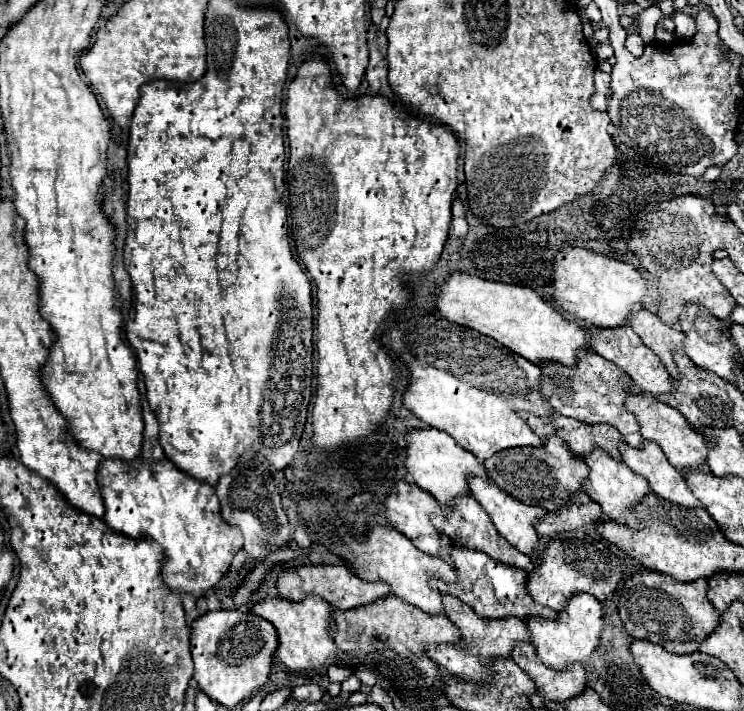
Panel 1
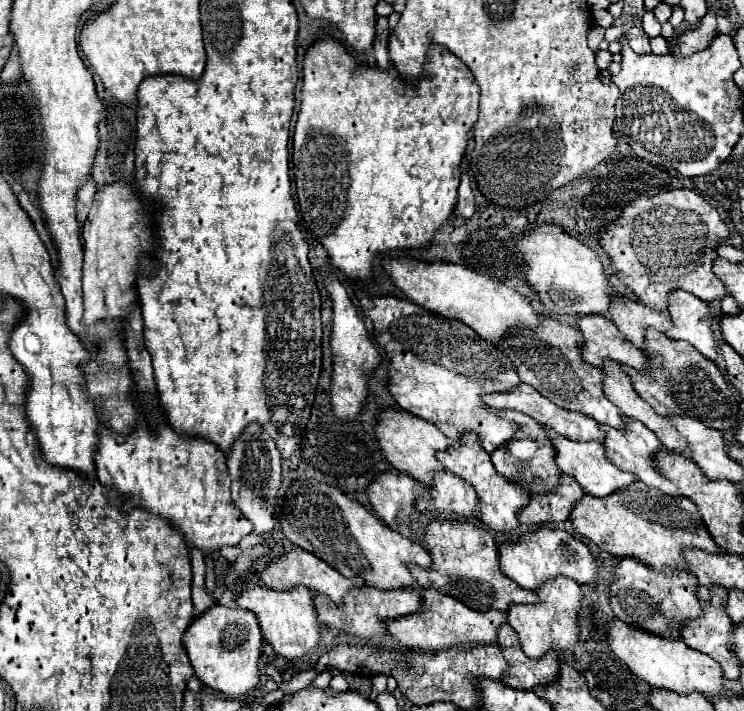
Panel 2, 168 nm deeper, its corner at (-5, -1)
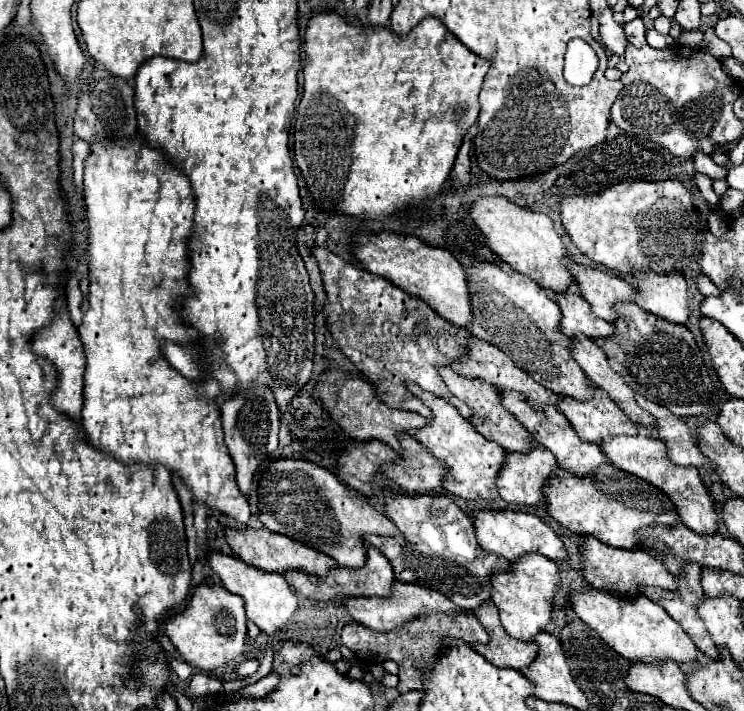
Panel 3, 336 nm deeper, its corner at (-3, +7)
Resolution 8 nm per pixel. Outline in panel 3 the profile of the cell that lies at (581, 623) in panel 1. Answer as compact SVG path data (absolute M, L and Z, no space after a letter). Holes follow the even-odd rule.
M524 555L512 563L512 571L496 571L492 575L492 601L498 609L502 627L514 639L532 641L536 633L546 631L552 613L552 597L560 581L560 569L556 563L544 559L542 555Z

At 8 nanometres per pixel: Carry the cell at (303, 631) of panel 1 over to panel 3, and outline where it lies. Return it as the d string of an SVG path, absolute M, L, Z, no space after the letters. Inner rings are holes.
M206 551L206 559L208 559L208 565L212 567L212 571L222 579L222 585L228 591L232 591L244 599L246 617L252 623L256 623L264 633L274 635L276 629L284 627L286 621L296 611L296 607L298 607L296 593L292 591L292 587L288 585L288 581L284 579L282 573L264 573L264 571L240 561L238 557L224 555L220 551Z

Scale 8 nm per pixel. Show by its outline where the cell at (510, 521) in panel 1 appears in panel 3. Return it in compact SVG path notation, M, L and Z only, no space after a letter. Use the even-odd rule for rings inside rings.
M408 383L406 387L410 393L414 393L418 399L422 399L424 405L430 407L430 411L432 411L432 419L428 421L428 427L408 431L408 435L412 435L420 445L424 445L428 451L432 451L432 455L440 457L442 463L448 467L448 479L444 481L444 489L450 495L458 495L464 499L496 499L498 497L496 475L500 473L500 467L504 465L506 451L500 445L482 437L472 427L472 423L468 419L464 419L458 413L458 409L452 407L450 403L434 397L428 391L422 391L414 383Z

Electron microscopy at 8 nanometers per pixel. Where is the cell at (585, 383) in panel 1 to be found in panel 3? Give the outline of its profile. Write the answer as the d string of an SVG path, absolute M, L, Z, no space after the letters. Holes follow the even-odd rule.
M476 261L466 267L468 293L472 303L472 323L466 325L472 335L504 351L522 371L532 375L540 385L558 395L590 399L592 385L580 365L570 357L568 337L560 333L560 309L548 293L522 273L506 273L502 267Z

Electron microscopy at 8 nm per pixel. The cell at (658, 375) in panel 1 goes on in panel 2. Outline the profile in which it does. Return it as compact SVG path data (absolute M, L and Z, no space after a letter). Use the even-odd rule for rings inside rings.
M586 315L580 317L578 327L584 335L584 351L582 357L594 365L604 369L606 361L624 363L632 369L648 369L650 359L636 349L620 331L610 323L608 317L602 315Z

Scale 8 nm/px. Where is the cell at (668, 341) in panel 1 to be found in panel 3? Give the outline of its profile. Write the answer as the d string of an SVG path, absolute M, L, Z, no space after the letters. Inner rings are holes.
M568 261L566 267L572 271L572 279L580 289L580 295L588 301L594 315L614 323L614 303L618 301L634 301L636 291L626 281L614 273L604 273L596 267L584 267L576 261Z

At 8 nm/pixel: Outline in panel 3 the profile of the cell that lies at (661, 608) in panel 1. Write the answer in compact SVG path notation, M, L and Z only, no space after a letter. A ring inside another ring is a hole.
M582 537L582 543L578 545L578 551L582 555L580 569L584 573L584 581L588 581L596 589L606 589L612 593L620 593L624 597L636 597L640 595L638 585L654 585L662 589L676 589L676 577L664 569L664 565L644 551L634 551L634 549L620 549L620 547L610 547L596 537Z

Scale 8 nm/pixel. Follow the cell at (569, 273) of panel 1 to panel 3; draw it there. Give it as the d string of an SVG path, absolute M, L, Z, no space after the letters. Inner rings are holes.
M482 197L470 205L470 217L478 225L480 233L486 237L486 245L514 271L532 277L542 289L548 293L562 293L562 291L578 291L570 271L566 269L568 251L558 237L552 219L544 213L534 213L520 205L514 205L506 197Z

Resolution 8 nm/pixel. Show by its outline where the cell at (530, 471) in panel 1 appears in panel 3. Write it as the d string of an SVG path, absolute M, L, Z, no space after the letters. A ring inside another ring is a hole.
M440 367L440 377L444 377L444 383L446 383L448 391L452 395L456 395L458 399L462 399L472 409L470 423L476 427L478 433L482 433L486 439L496 441L506 451L524 453L524 451L528 451L532 447L534 437L528 435L528 431L500 405L500 397L498 397L498 393L496 393L496 389L492 385L484 383L482 379L472 379L472 377L456 375L456 371L452 371L450 367Z

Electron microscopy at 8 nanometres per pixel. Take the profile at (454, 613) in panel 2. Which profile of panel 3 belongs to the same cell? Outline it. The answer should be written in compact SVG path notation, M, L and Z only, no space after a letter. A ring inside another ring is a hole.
M394 581L392 585L392 595L382 599L382 597L344 597L342 603L346 605L348 613L352 615L354 621L358 621L364 627L370 627L374 631L390 631L396 629L408 621L414 619L414 615L422 609L422 607L430 607L430 609L440 609L440 611L448 611L454 609L456 605L442 593L432 591L428 587L422 585L414 585L414 583L400 583Z

